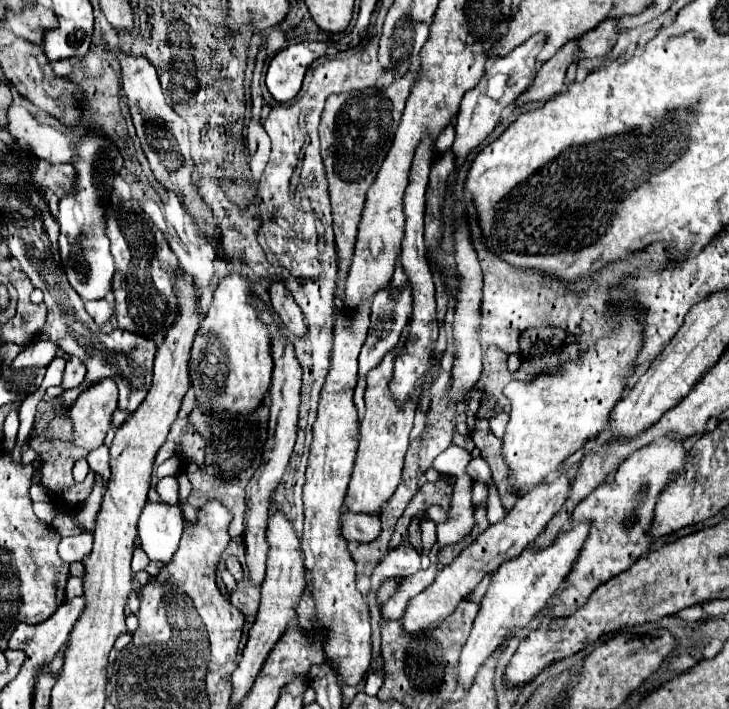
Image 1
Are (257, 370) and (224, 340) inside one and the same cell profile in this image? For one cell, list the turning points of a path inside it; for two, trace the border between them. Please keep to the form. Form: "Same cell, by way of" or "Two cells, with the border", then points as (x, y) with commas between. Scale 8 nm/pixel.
Same cell, by way of (247, 365), (233, 352)

